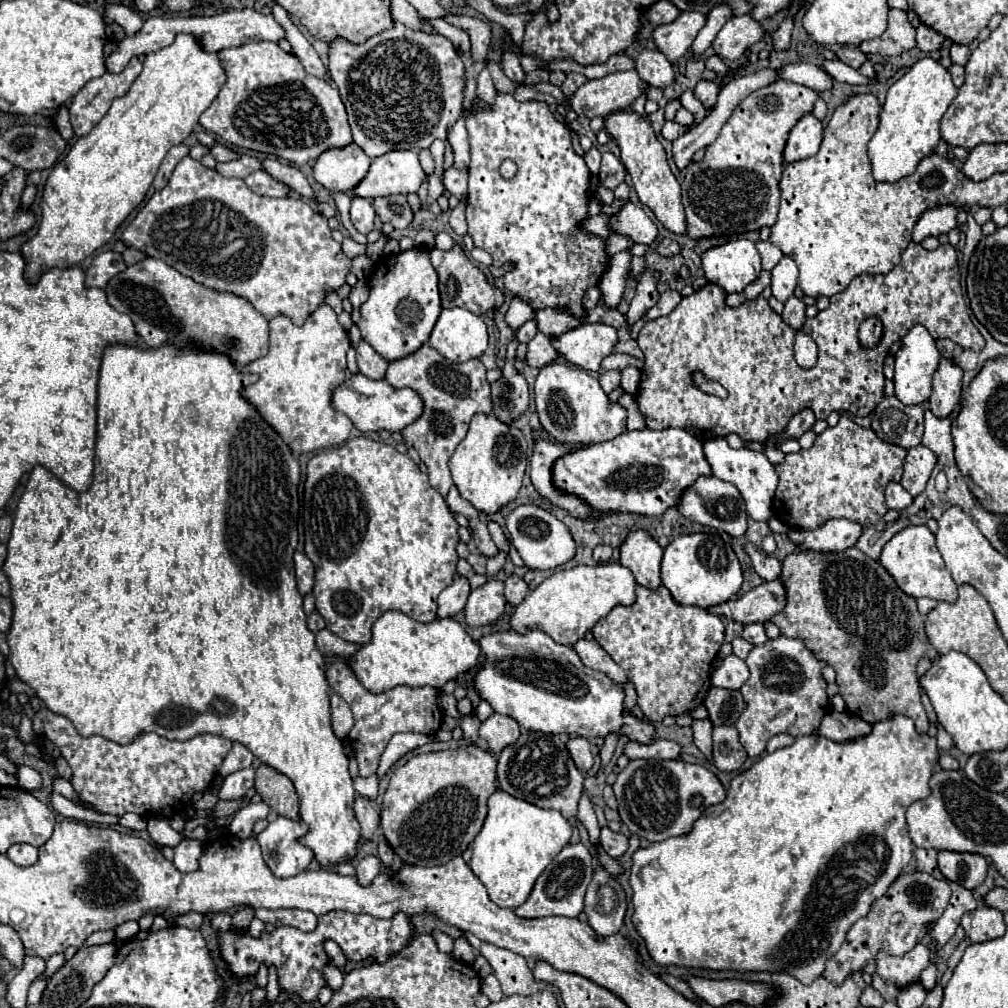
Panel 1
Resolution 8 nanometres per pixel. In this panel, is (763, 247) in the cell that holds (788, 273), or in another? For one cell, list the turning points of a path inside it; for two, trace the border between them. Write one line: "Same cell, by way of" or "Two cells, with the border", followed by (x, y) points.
Two cells, with the border (771, 271), (774, 269), (774, 266), (776, 266), (776, 264), (780, 262), (782, 256), (785, 255)

